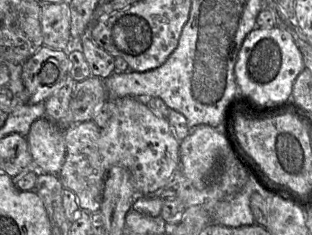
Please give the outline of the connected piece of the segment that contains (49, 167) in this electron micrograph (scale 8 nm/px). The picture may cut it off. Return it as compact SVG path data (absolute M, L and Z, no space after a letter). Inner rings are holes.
M43 117L32 124L26 138L33 167L41 173L59 176L66 155L64 131Z

